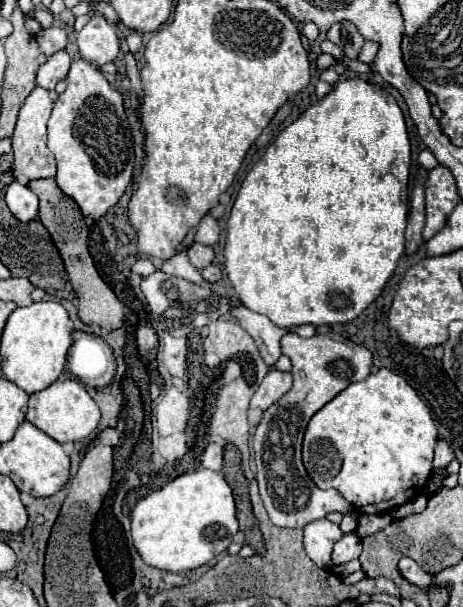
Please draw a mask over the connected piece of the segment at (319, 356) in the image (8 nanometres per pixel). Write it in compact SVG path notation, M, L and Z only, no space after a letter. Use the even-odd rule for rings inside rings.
M288 331L282 339L282 353L292 359L294 385L286 395L278 399L278 403L270 405L264 411L262 421L256 427L256 479L270 521L278 527L304 527L306 523L322 519L328 513L338 511L346 515L352 511L352 505L336 489L322 491L312 483L302 465L302 439L308 421L318 409L332 401L352 381L364 381L370 375L372 353L366 347L356 345L350 339L336 333L314 335L310 339L304 339L292 331Z

